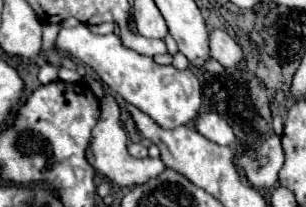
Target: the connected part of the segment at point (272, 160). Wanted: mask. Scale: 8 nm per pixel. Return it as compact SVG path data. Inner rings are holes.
M277 135L267 137L255 151L245 153L241 159L237 159L237 165L241 165L243 173L247 175L247 181L253 187L269 189L277 183L279 169L283 167L285 153L281 149L281 139Z

